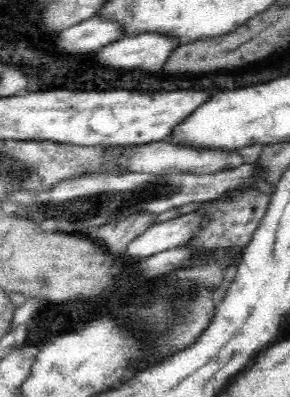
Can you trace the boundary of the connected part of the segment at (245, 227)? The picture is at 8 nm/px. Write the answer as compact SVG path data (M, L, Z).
M245 191L238 197L224 203L216 205L205 205L201 213L205 215L207 224L203 224L203 230L189 240L187 247L197 247L197 249L210 249L211 247L229 247L229 249L243 249L253 236L254 230L259 226L261 218L265 214L269 194L260 191Z

